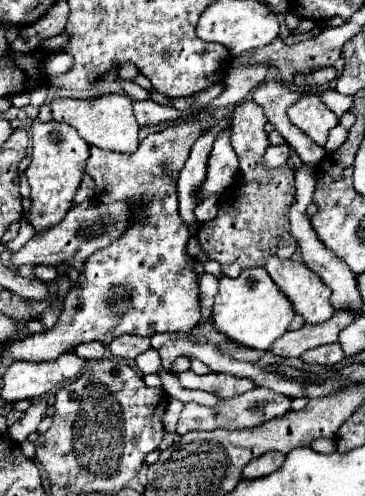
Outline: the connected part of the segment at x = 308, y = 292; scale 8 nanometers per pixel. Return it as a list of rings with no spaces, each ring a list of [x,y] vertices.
[[[270,255],[266,261],[266,269],[274,283],[284,291],[284,295],[288,295],[294,311],[300,313],[306,323],[322,323],[332,317],[332,291],[304,263]]]

